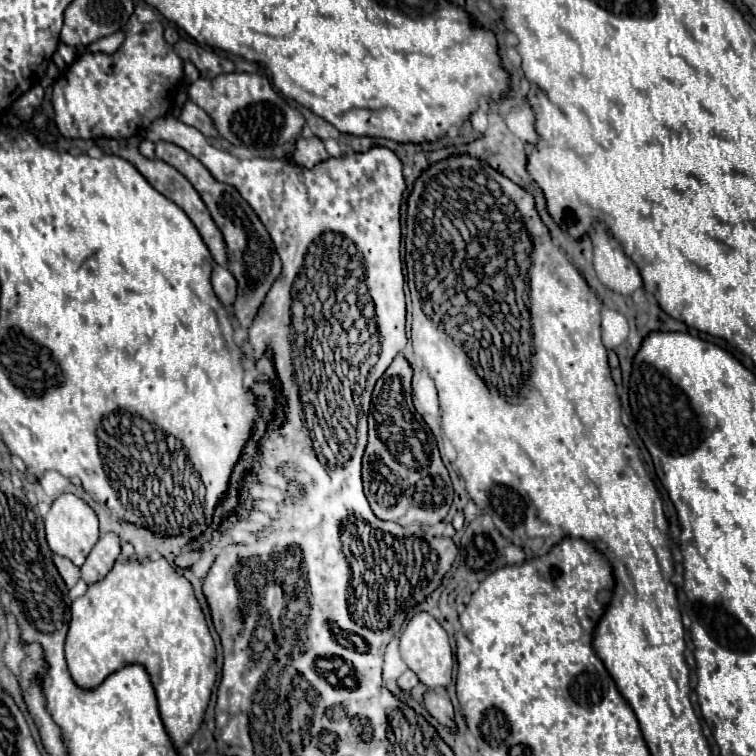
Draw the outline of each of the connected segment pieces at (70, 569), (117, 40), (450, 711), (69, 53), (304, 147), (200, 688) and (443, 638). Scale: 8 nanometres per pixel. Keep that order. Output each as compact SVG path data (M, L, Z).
M54 556L52 560L54 560L54 566L58 568L60 576L64 578L66 586L72 588L72 586L80 580L80 570L78 570L78 566L74 566L68 558L62 558L62 556Z
M122 32L110 34L110 36L106 36L106 38L90 44L88 48L90 48L90 50L102 50L102 52L106 52L106 54L112 54L114 50L118 50L120 44L122 44Z
M426 690L424 692L424 706L428 708L428 712L446 728L454 730L454 708L450 698L444 692L438 690Z
M60 44L58 50L54 52L52 60L54 60L54 64L62 70L62 66L66 68L66 66L70 66L70 62L74 62L74 54L76 54L76 48L66 46L66 44Z
M298 138L296 150L292 154L292 160L304 168L312 168L314 164L318 164L320 160L326 160L328 152L324 150L324 144L320 142L320 138Z
M166 558L146 562L118 560L102 580L88 584L86 594L72 602L72 620L66 636L66 662L70 676L82 688L98 686L98 682L108 674L126 664L142 664L152 678L162 722L178 750L200 728L216 682L216 648L202 606L194 596L192 584Z
M416 612L408 624L406 630L400 636L400 656L404 660L404 664L414 670L420 678L420 682L424 682L428 688L436 688L436 686L448 686L448 682L452 680L452 650L448 644L448 636L446 630L438 624L438 620L428 614L428 612Z

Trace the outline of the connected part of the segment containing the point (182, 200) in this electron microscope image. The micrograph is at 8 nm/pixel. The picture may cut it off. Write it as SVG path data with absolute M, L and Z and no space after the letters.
M102 138L102 148L108 152L108 154L118 154L118 156L122 156L122 158L126 158L128 162L132 162L138 170L140 170L140 174L160 192L160 194L164 194L166 198L170 198L172 202L176 202L184 212L186 212L186 216L194 222L194 226L198 228L198 232L200 232L200 236L202 236L202 240L204 240L204 244L208 246L208 250L210 250L210 254L212 254L212 258L214 258L214 262L216 264L220 264L220 266L226 266L228 264L228 260L226 260L226 244L224 244L224 238L222 238L222 234L220 234L220 230L216 228L216 224L214 224L214 220L210 218L210 212L206 210L206 206L204 206L204 202L202 202L202 198L198 196L198 192L192 188L192 184L176 170L176 168L172 168L170 164L166 164L166 162L162 162L162 160L158 160L158 158L154 158L154 160L148 160L148 158L144 158L140 152L138 152L138 142L140 142L142 138L132 138L130 142L128 142L128 146L122 146L122 144L118 144L116 140L106 140L106 138Z

